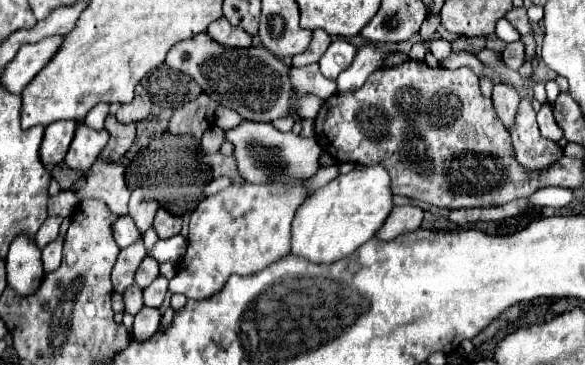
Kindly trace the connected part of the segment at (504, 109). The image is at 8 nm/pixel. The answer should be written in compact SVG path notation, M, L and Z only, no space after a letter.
M495 84L491 100L493 100L493 106L495 106L497 118L503 122L505 128L511 128L515 124L517 108L519 108L519 102L521 102L521 96L517 94L517 90L507 86L507 84Z

